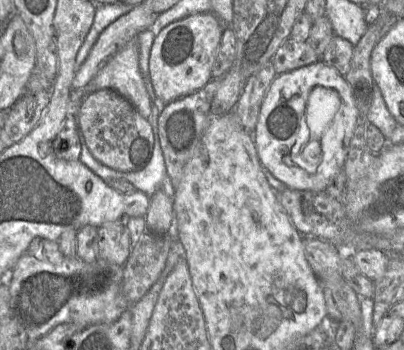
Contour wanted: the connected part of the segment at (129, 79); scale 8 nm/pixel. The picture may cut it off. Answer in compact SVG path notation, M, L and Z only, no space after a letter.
M136 40L129 41L116 52L84 89L86 94L101 89L112 89L127 99L143 118L148 119L151 114L151 101L139 69L139 47Z

